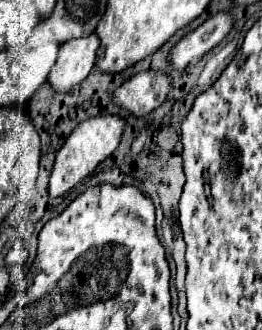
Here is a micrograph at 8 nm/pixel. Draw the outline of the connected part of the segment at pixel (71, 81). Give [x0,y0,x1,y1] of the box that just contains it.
[49,35,99,93]

